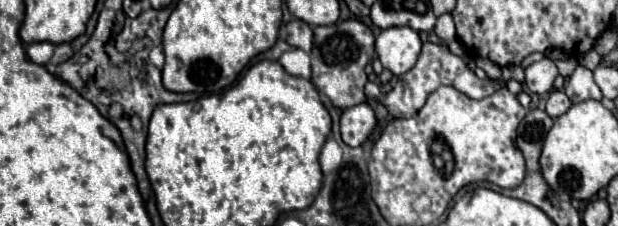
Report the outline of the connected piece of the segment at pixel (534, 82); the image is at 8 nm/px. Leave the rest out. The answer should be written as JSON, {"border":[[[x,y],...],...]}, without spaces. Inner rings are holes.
{"border":[[[543,57],[541,61],[537,61],[525,69],[525,83],[527,83],[529,91],[533,91],[533,93],[547,93],[547,91],[551,91],[557,75],[559,75],[559,71],[557,71],[555,61],[551,61],[549,57]]]}

